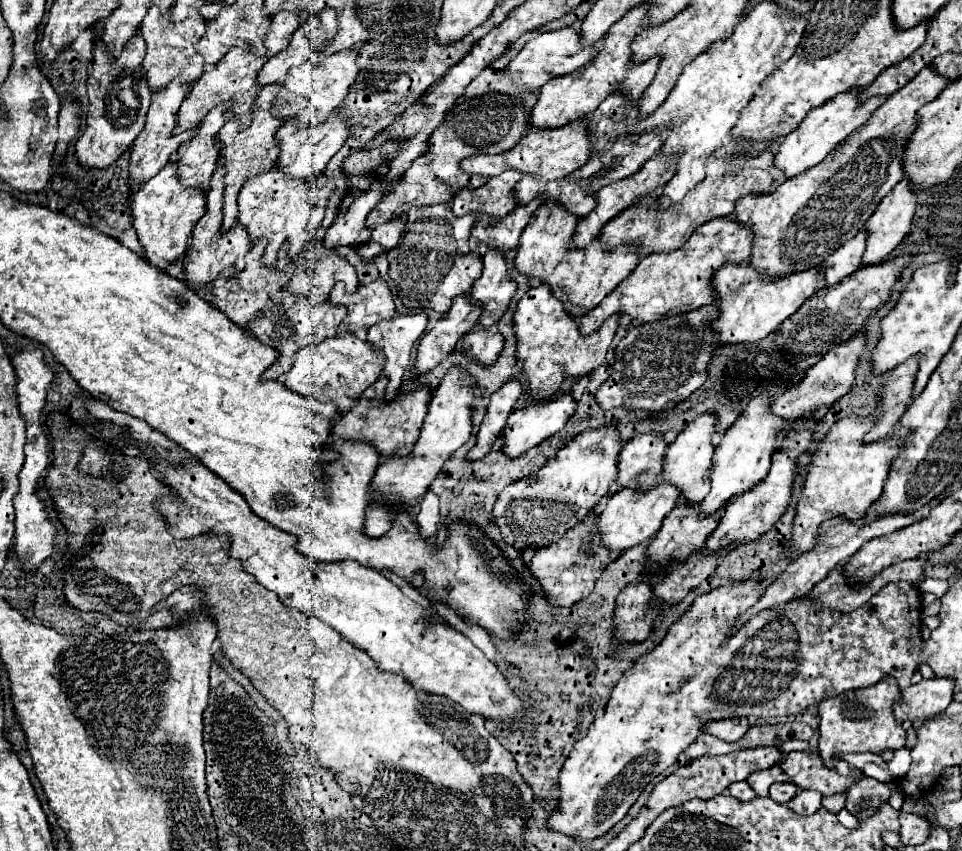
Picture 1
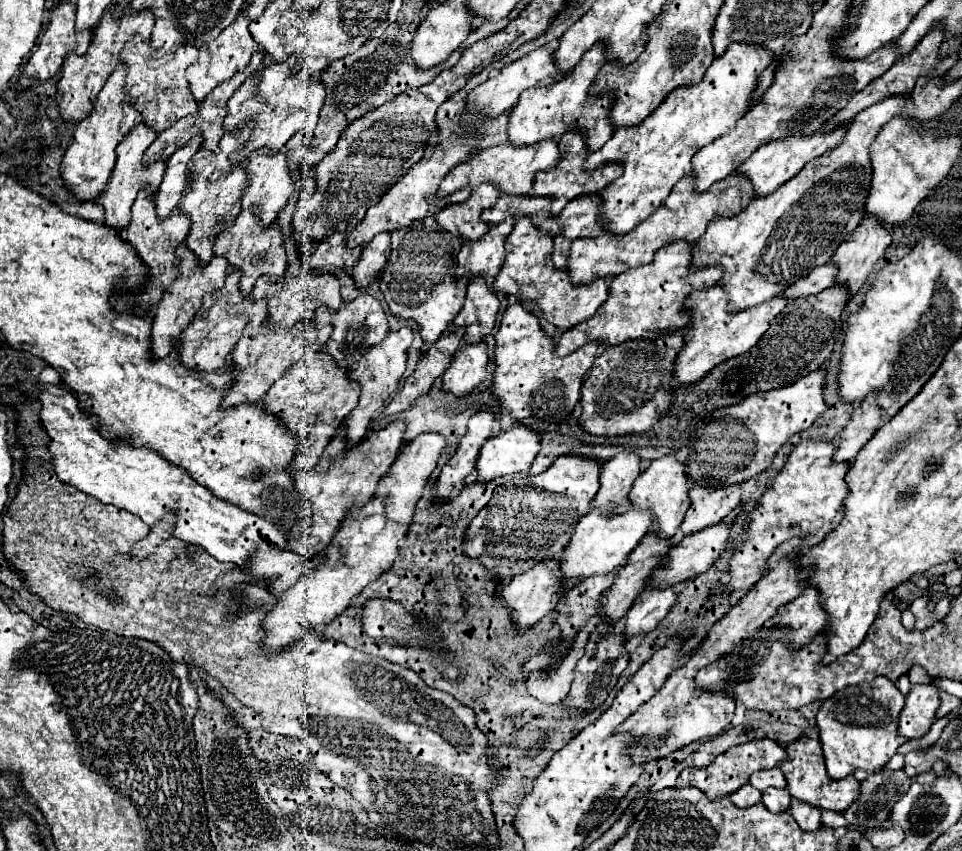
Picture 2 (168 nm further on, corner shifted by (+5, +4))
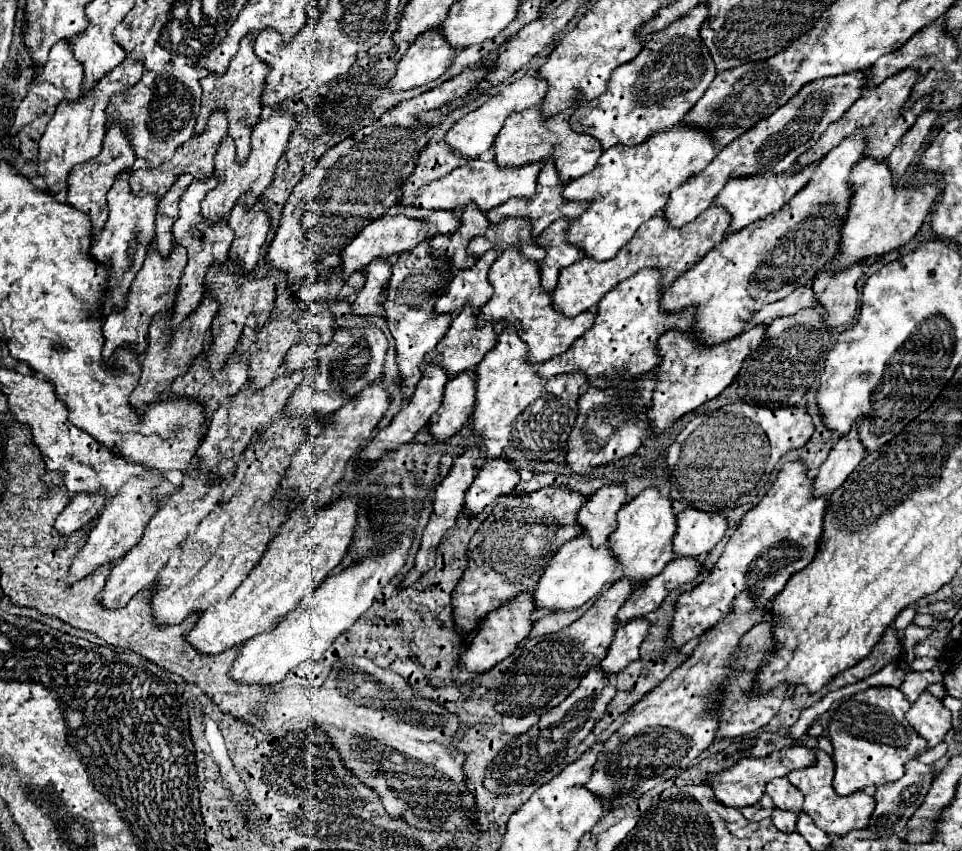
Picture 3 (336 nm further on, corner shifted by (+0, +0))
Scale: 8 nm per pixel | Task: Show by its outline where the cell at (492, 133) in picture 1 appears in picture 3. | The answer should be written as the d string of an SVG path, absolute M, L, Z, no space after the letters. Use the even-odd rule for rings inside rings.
M390 212L374 222L370 222L342 252L342 278L344 282L350 278L350 274L354 272L362 272L374 258L390 258L390 256L398 256L402 252L412 252L416 248L416 244L420 244L422 240L434 238L438 234L451 235L456 232L456 228L460 228L460 218L454 212L434 212L432 218L426 220L412 220L408 216L402 216L400 212Z

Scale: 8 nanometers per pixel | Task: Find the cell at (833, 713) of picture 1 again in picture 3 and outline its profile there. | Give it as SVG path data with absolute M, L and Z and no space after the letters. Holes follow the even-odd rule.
M880 686L858 692L844 700L830 722L830 742L834 746L834 790L840 796L850 796L866 786L880 786L904 776L904 766L928 750L926 740L914 732L904 714L910 702L898 688Z

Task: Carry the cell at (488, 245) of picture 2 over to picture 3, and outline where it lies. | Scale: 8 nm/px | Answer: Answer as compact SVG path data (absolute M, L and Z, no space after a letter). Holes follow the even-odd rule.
M486 252L472 268L460 270L450 286L438 296L434 304L436 314L454 314L464 306L482 308L492 298L492 286L488 284L488 270L496 260L496 252Z

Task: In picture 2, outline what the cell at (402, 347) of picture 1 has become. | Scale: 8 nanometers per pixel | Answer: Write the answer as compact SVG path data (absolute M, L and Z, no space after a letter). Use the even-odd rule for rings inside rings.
M401 328L395 332L389 332L387 338L371 348L367 348L367 352L363 352L357 370L353 372L351 378L361 382L361 396L359 396L359 404L355 410L351 410L351 414L345 420L347 426L347 440L349 444L355 444L357 440L361 440L367 430L369 430L369 422L371 418L387 404L387 398L397 390L397 384L405 372L405 364L407 364L407 350L413 342L413 332L411 328Z

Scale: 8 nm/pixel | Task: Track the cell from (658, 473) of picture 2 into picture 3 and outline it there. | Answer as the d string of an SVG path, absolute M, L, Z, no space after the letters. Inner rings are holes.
M656 488L644 490L640 496L630 500L618 512L618 526L608 536L608 548L622 566L622 576L640 586L644 580L660 574L664 566L674 558L672 554L672 536L676 530L676 516L672 514L672 504L668 498L662 498Z

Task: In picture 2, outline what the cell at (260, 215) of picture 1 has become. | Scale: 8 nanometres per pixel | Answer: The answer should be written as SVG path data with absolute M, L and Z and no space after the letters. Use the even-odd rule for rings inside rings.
M243 208L241 214L235 216L235 220L219 220L219 224L227 224L227 228L217 236L213 252L229 260L229 270L237 270L237 268L243 270L241 290L245 296L251 292L251 288L255 286L255 280L261 274L269 274L271 282L277 282L285 274L287 254L283 246L283 232L281 232L281 226L277 226L277 222L263 226L255 208Z

